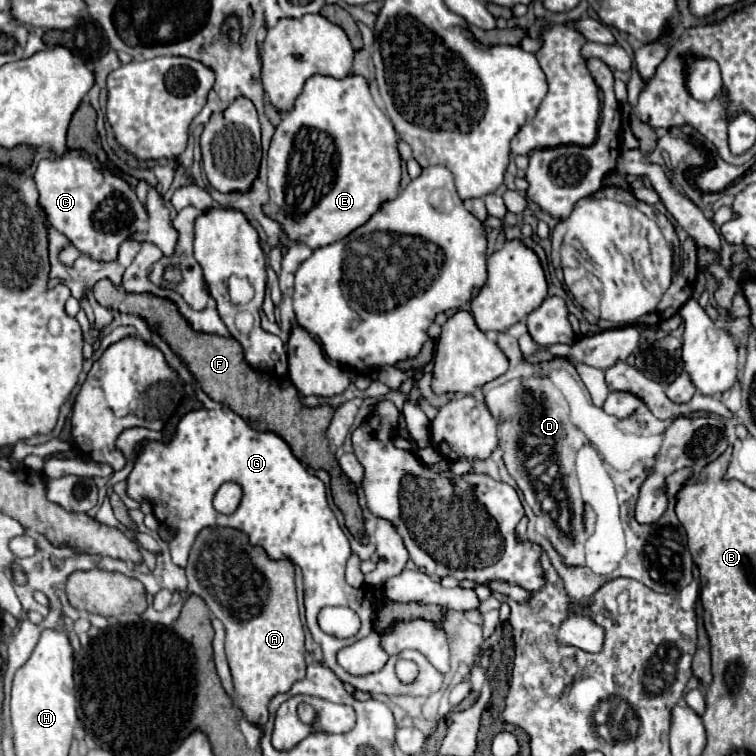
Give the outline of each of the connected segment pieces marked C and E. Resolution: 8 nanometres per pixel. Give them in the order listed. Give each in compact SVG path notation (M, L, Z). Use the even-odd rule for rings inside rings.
M68 151L64 157L50 157L38 163L34 173L34 183L38 187L38 205L44 209L46 221L82 253L94 261L114 261L118 257L120 245L136 231L136 221L146 219L146 209L138 201L134 189L114 173L102 173L94 169L92 161L82 151Z
M314 75L298 95L294 111L284 113L282 123L274 131L268 149L270 199L264 205L264 215L278 221L290 241L318 249L344 239L356 227L364 225L380 209L384 199L394 199L398 195L400 171L396 131L376 105L366 79L360 75L348 75L344 79Z

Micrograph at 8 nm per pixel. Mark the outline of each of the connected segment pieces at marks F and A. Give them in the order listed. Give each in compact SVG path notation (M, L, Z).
M108 279L98 281L92 287L92 293L102 307L142 317L148 323L150 331L156 331L170 345L170 349L184 361L188 371L194 375L196 383L202 387L202 391L212 401L228 405L236 415L246 419L254 429L272 431L278 437L282 437L288 443L288 447L292 449L292 453L296 455L296 459L300 459L304 465L312 469L328 471L330 491L332 491L334 503L344 513L348 531L354 535L354 539L364 541L366 535L362 527L362 509L358 505L356 485L352 485L350 479L342 473L336 457L332 455L328 447L326 429L334 415L334 409L330 405L318 405L312 409L304 407L292 383L286 383L286 381L280 383L264 373L254 371L244 361L242 347L234 337L218 337L218 335L192 331L190 323L176 311L176 305L168 299L158 299L148 293L126 293L126 291L116 289Z
M204 529L190 553L188 567L188 591L204 599L208 609L224 623L226 631L226 657L234 679L234 691L238 705L246 719L258 727L268 721L268 703L276 693L286 693L296 681L306 677L304 661L304 629L298 615L294 565L288 559L272 561L262 547L252 547L248 537L236 529Z

